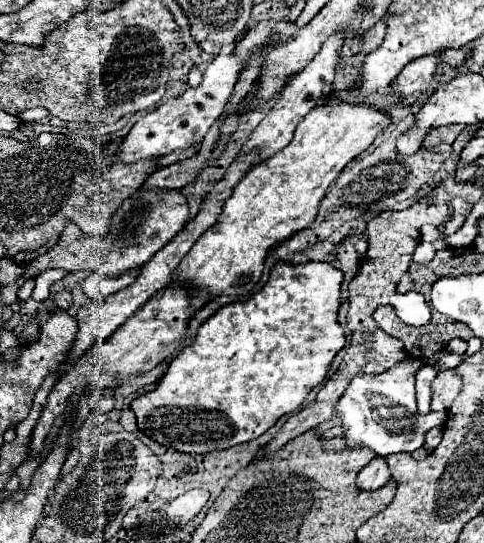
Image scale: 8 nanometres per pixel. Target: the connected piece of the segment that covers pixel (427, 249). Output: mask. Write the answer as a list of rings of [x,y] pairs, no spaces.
[[[420,242],[418,248],[412,254],[412,262],[418,262],[418,264],[428,262],[430,258],[434,258],[434,254],[436,254],[436,250],[434,250],[434,246],[430,242]]]

